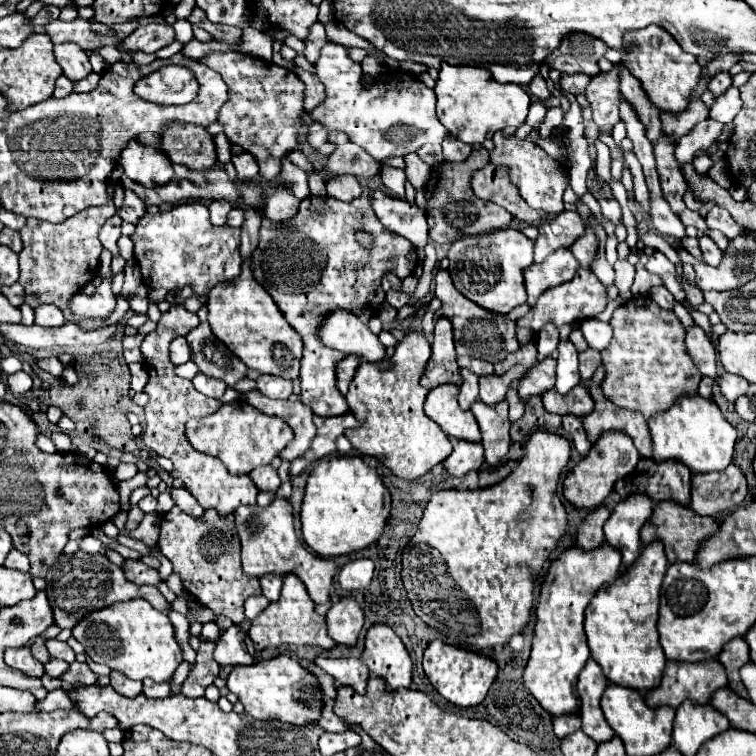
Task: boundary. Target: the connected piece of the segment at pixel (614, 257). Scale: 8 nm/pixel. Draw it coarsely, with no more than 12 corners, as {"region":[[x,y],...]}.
{"region":[[607,237],[604,251],[612,266],[618,260],[618,240]]}

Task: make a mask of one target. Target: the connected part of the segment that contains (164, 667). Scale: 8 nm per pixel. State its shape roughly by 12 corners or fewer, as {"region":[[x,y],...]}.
{"region":[[146,599],[92,611],[72,635],[92,661],[168,681],[182,661]]}

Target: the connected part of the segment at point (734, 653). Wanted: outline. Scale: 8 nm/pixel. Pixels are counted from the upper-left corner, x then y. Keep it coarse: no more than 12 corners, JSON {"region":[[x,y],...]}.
{"region":[[744,639],[730,641],[718,661],[728,675],[738,675],[746,665],[748,645]]}

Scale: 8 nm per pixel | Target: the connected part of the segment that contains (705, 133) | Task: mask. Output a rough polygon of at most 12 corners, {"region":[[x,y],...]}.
{"region":[[714,119],[698,123],[674,151],[678,163],[692,161],[698,149],[722,133]]}

